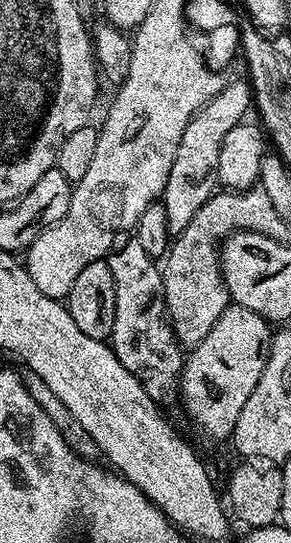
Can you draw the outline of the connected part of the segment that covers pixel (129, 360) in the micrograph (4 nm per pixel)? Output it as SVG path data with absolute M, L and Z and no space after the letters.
M135 241L121 242L107 256L107 260L110 273L114 276L114 329L110 340L112 352L118 357L118 361L122 361L122 365L126 365L126 369L130 369L130 373L134 373L134 377L138 377L142 389L146 389L146 393L155 403L167 405L172 398L177 398L180 373L184 370L186 355L172 331L172 324L168 322L161 268L157 260L152 259L150 253L146 253L146 249L142 249L142 245Z

